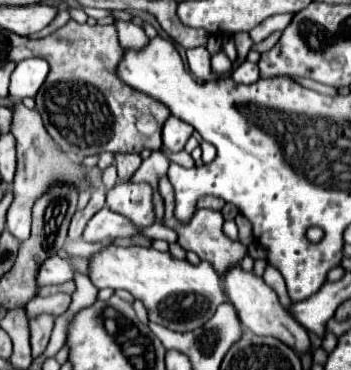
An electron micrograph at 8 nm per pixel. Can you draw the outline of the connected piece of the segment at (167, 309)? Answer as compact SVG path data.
M111 244L89 258L89 278L97 288L123 288L131 292L145 304L151 322L175 332L199 328L213 316L221 302L227 302L217 272L209 262L193 266L155 248Z

